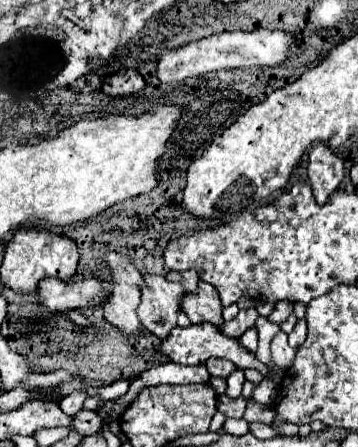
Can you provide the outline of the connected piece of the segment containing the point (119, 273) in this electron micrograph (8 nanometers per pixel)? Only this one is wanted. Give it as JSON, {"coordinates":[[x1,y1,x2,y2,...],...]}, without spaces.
{"coordinates":[[119,252,107,254,107,262,113,276,113,290,111,298,103,304,105,318,121,330,127,338,141,336,141,322,135,314,141,298,141,288,145,284,141,272,131,264,129,258,121,256]]}

